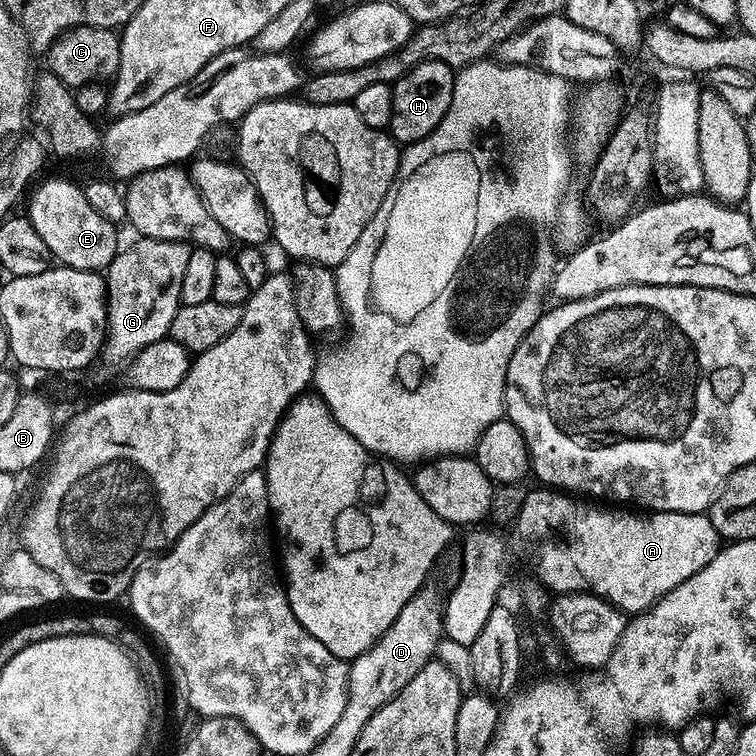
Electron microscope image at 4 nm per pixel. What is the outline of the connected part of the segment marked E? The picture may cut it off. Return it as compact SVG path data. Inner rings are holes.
M50 180L35 193L31 193L26 214L36 229L43 234L43 240L53 257L65 267L103 271L119 253L117 225L99 214L85 197L83 189L66 180Z

